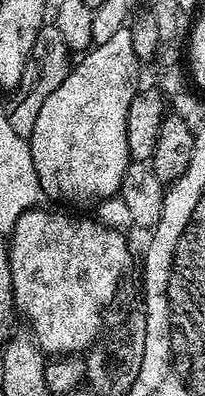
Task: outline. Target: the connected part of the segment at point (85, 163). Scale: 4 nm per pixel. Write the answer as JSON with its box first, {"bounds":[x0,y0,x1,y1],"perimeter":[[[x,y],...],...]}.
{"bounds":[28,29,142,207],"perimeter":[[[124,29],[120,33],[115,33],[114,36],[111,36],[110,40],[95,44],[90,50],[87,50],[79,59],[81,59],[80,63],[78,64],[77,62],[71,68],[68,77],[64,79],[64,82],[63,84],[60,85],[60,88],[56,89],[56,91],[53,92],[51,96],[48,97],[47,101],[44,101],[44,106],[43,108],[40,109],[39,116],[36,117],[35,128],[33,129],[33,132],[30,135],[28,142],[30,145],[30,152],[32,153],[32,161],[36,168],[37,177],[38,177],[38,180],[40,181],[43,194],[48,199],[50,197],[52,199],[60,199],[62,201],[68,201],[76,205],[91,205],[92,207],[102,202],[105,199],[113,198],[114,196],[117,196],[119,194],[119,191],[121,190],[124,173],[127,171],[127,165],[132,161],[130,157],[130,150],[128,149],[128,139],[127,139],[128,107],[132,103],[132,97],[135,96],[136,91],[139,90],[139,87],[140,87],[140,82],[138,83],[138,79],[140,77],[140,67],[142,67],[142,61],[136,57],[136,49],[132,49],[132,33],[130,32],[129,29]]]}

